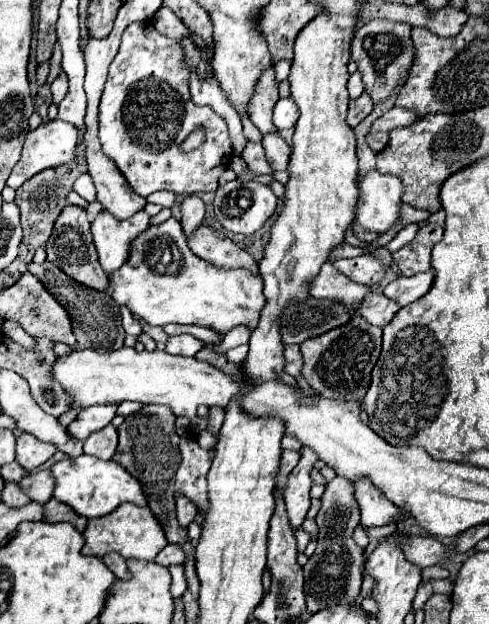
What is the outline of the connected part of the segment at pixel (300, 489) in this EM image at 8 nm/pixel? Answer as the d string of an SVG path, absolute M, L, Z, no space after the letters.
M302 448L302 458L298 462L298 466L290 472L286 488L284 488L284 502L286 502L286 512L290 518L292 528L300 528L306 512L310 508L310 468L314 466L314 462L318 460L318 456L312 450Z

